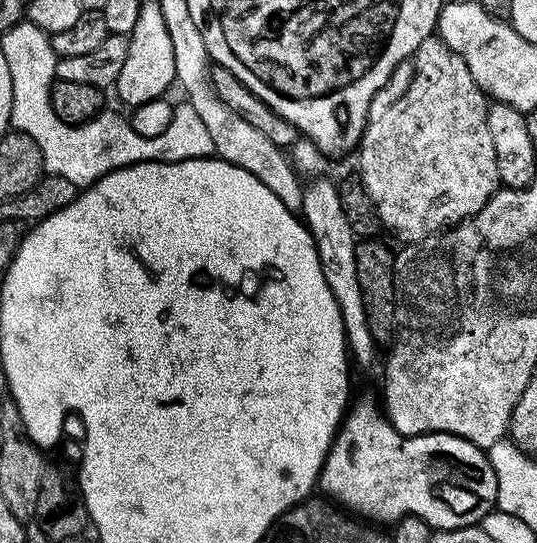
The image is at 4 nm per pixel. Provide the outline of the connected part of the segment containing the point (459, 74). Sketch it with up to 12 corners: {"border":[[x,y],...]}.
{"border":[[440,37],[374,100],[359,177],[405,244],[499,188],[490,103]]}

